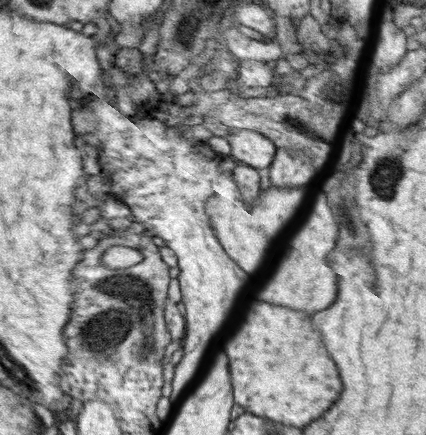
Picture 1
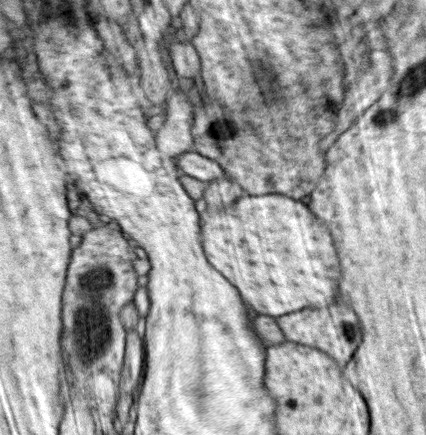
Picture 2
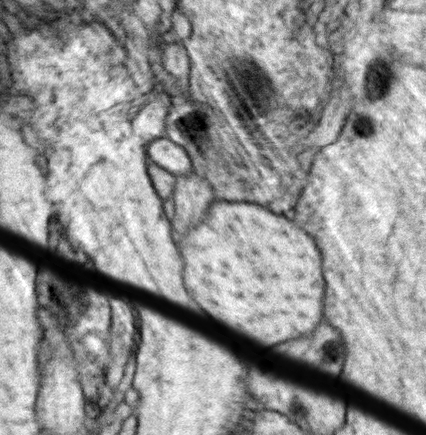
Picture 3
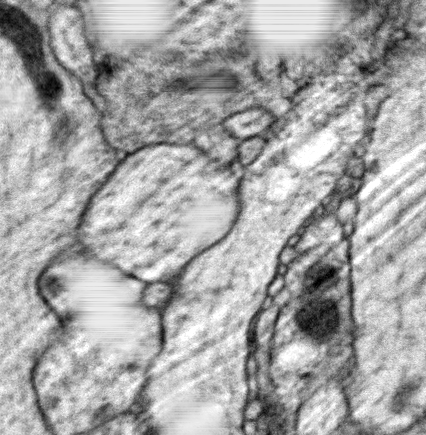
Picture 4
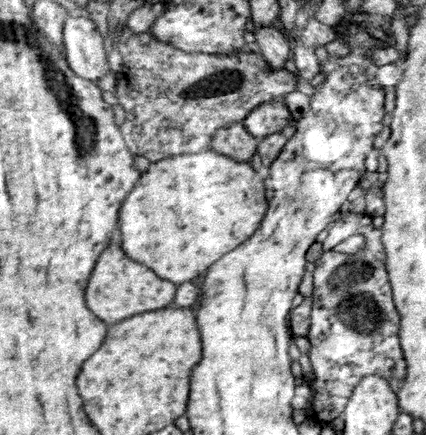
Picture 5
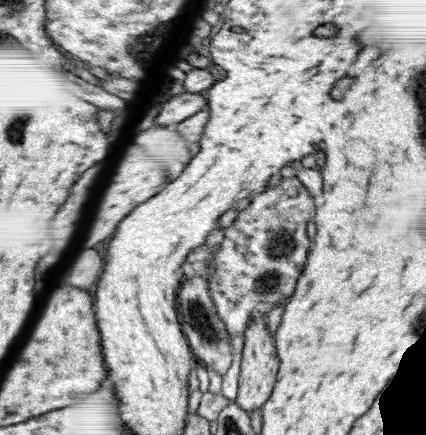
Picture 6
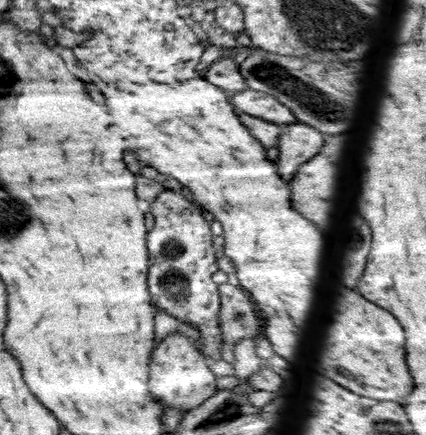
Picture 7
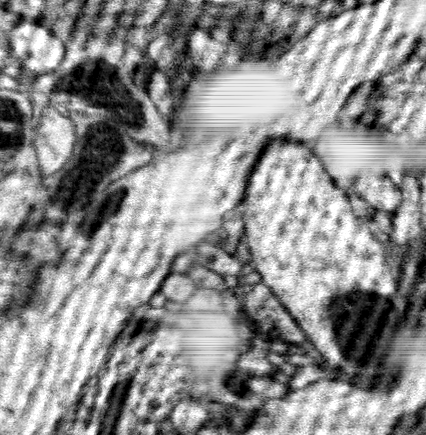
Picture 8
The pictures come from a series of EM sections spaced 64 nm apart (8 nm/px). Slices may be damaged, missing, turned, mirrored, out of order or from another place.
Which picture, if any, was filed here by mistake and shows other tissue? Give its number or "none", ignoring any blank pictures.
8

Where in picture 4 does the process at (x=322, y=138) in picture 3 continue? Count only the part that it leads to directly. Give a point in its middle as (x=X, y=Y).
(x=65, y=30)

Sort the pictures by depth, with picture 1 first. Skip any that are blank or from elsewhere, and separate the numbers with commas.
1, 5, 4, 2, 3, 7, 6

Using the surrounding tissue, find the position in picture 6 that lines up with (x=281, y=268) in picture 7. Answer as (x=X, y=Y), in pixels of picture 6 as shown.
(x=143, y=254)

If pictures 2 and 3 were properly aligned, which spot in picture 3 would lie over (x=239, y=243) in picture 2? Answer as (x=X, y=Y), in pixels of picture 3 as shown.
(x=221, y=270)

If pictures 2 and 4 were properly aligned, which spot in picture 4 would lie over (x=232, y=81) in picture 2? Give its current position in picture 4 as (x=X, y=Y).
(x=210, y=41)

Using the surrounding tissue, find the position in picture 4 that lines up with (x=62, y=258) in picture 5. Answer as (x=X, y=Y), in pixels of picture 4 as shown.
(x=18, y=248)

